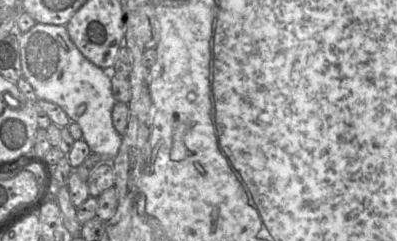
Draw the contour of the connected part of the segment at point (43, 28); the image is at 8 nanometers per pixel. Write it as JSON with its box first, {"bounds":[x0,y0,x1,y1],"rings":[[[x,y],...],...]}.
{"bounds":[19,23,122,162],"rings":[[[36,23],[29,31],[19,33],[19,46],[22,76],[32,86],[36,97],[59,105],[71,122],[79,124],[82,139],[91,152],[102,157],[103,161],[112,162],[120,149],[122,135],[116,131],[112,122],[112,110],[117,101],[112,93],[111,71],[102,70],[83,56],[71,41],[66,25]]]}

